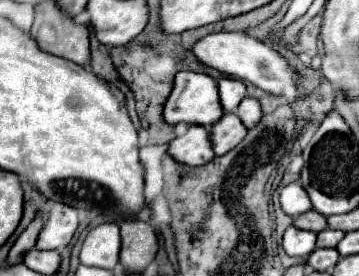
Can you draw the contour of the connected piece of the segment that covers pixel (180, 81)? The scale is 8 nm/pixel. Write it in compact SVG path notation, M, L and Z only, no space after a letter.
M180 71L174 77L174 87L164 103L164 121L170 125L188 123L208 127L222 117L218 85L210 75Z

